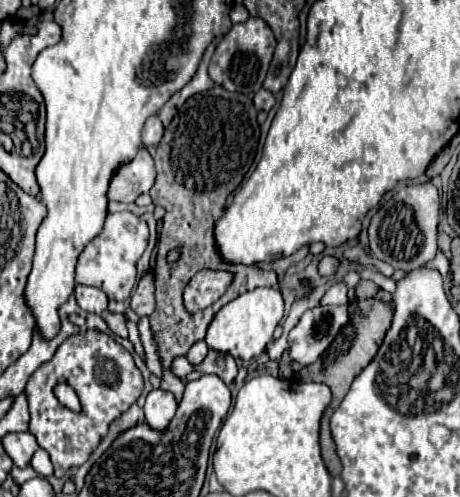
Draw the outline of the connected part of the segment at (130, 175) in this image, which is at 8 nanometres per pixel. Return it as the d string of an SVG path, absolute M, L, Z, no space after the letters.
M140 148L132 162L126 162L116 170L108 186L108 198L116 202L134 202L140 194L148 192L156 180L152 156L146 148Z

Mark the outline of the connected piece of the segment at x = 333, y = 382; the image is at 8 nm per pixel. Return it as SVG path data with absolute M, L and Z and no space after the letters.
M366 298L366 300L352 300L348 304L348 316L350 322L340 330L338 338L330 344L330 348L322 354L322 358L316 362L316 366L312 366L312 374L316 382L326 384L332 390L332 402L326 408L324 416L322 416L322 430L320 430L320 446L322 446L322 458L326 462L326 468L330 470L332 476L338 476L342 466L340 466L340 458L336 454L336 444L332 442L332 432L330 432L330 416L332 412L340 406L340 402L344 400L352 380L356 374L362 372L362 368L374 358L376 350L380 348L384 334L392 322L392 304L390 302L382 302L378 298Z

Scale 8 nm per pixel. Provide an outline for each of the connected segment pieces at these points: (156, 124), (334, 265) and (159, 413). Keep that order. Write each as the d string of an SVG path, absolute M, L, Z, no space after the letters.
M150 116L148 120L146 120L146 124L144 124L144 132L142 132L142 142L144 142L144 146L148 148L148 146L158 146L158 142L160 142L160 138L162 138L162 122L160 122L160 118L158 116Z
M322 256L320 264L318 264L318 272L322 276L332 276L332 274L336 274L338 266L340 266L340 260L338 258L334 258L334 256Z
M156 388L156 390L152 390L152 392L146 396L146 404L144 404L146 422L148 422L154 430L160 430L160 432L162 432L162 430L170 424L170 420L174 418L176 408L178 408L176 398L172 398L172 394L168 394L166 390Z

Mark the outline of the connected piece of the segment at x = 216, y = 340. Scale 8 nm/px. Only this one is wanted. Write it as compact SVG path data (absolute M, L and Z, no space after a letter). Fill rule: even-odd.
M254 288L254 290L240 294L232 302L224 304L216 312L216 316L212 318L212 322L206 330L204 340L216 352L226 352L226 354L232 354L234 358L252 360L264 352L264 348L272 340L272 334L274 334L276 326L280 324L282 316L284 316L284 300L282 300L280 290Z

